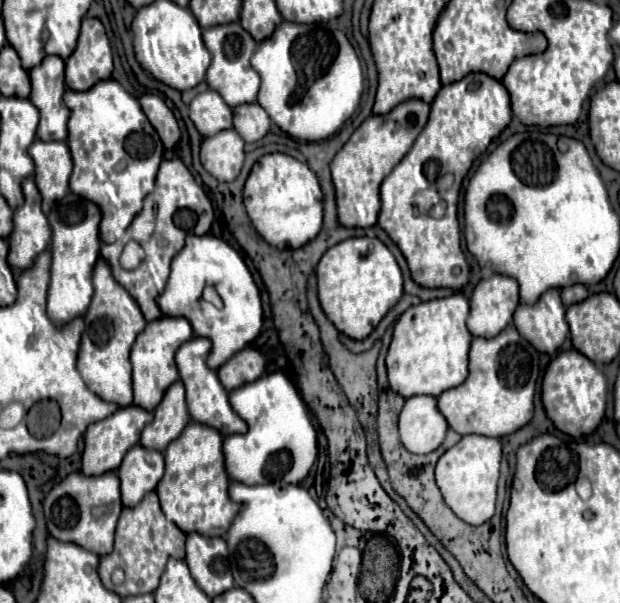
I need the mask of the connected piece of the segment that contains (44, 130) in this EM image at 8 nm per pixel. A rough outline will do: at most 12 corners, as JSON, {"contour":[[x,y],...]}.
{"contour":[[46,56],[30,70],[38,138],[68,138],[62,100],[64,60]]}

